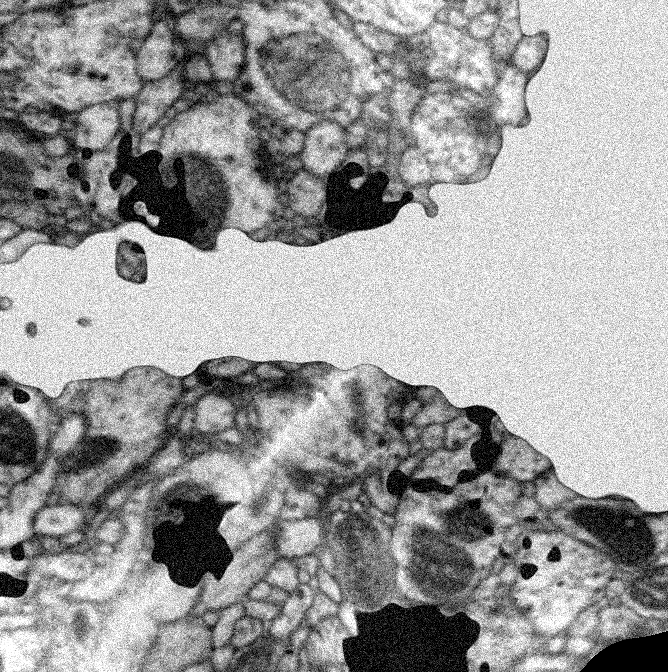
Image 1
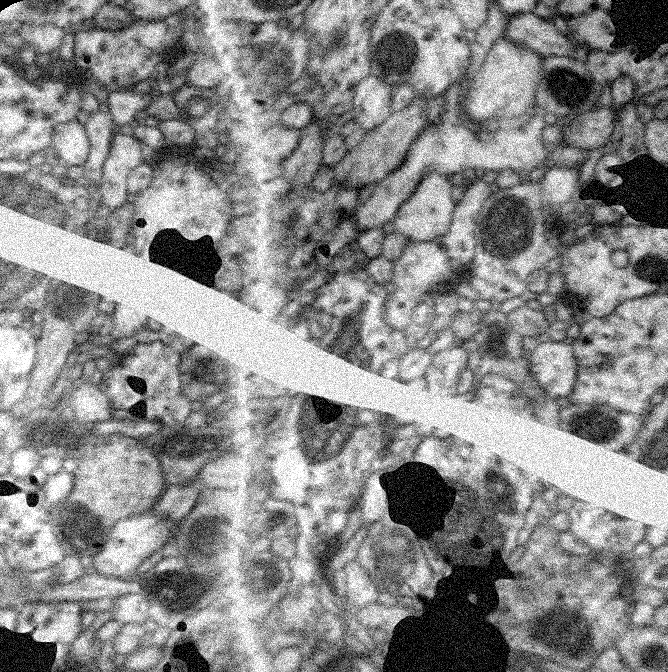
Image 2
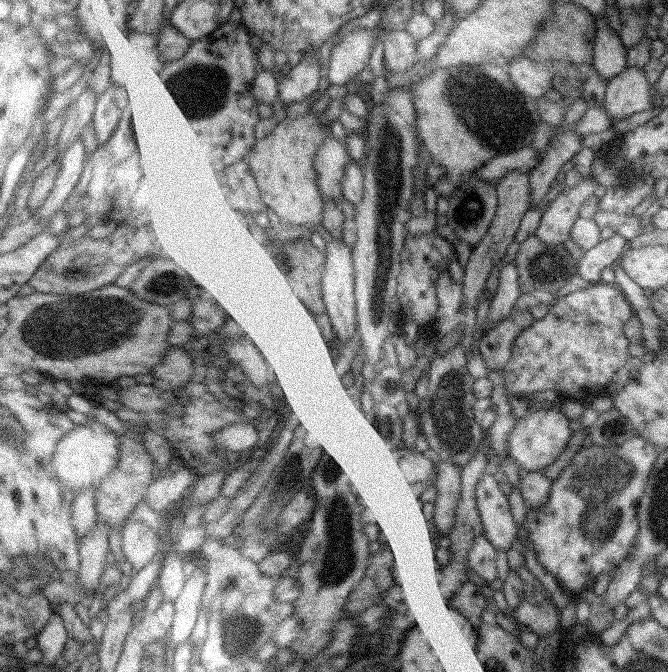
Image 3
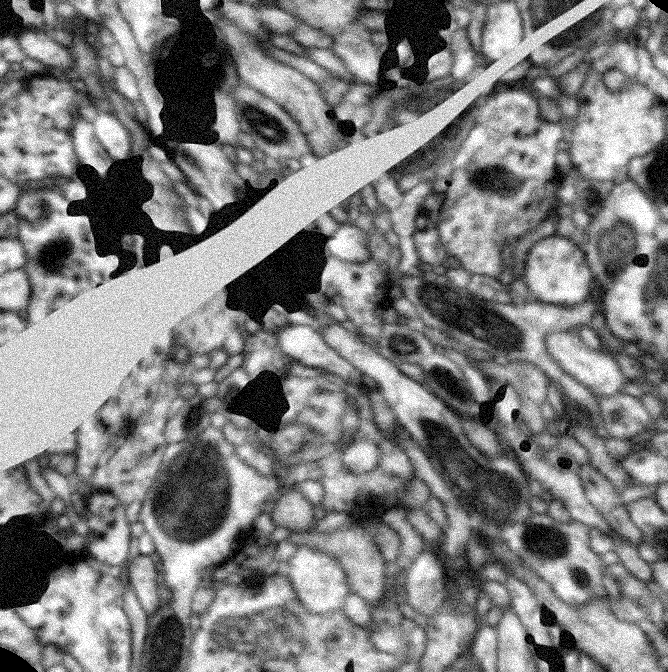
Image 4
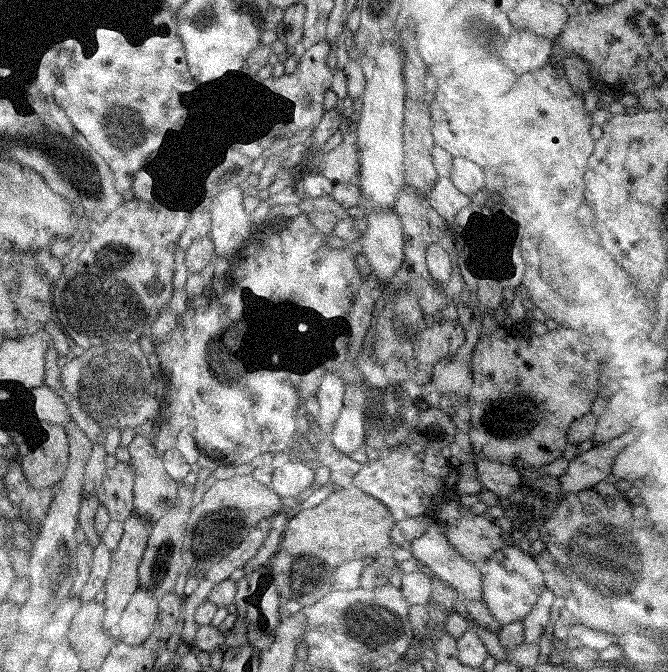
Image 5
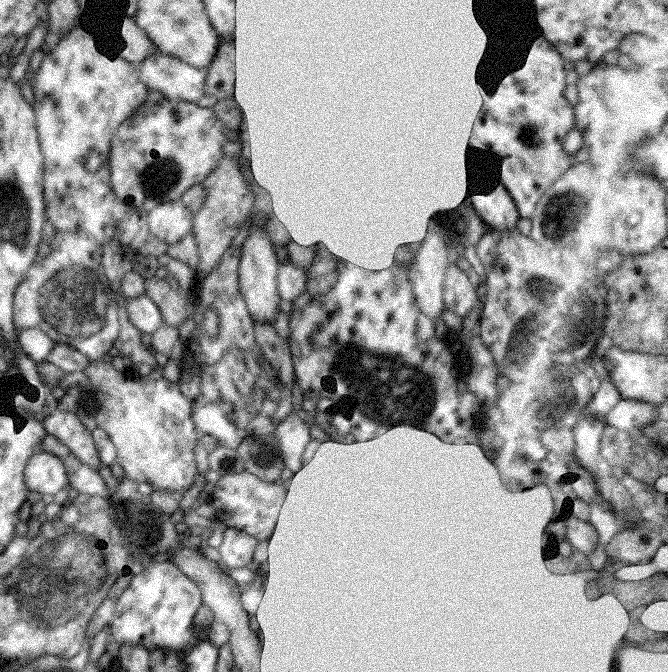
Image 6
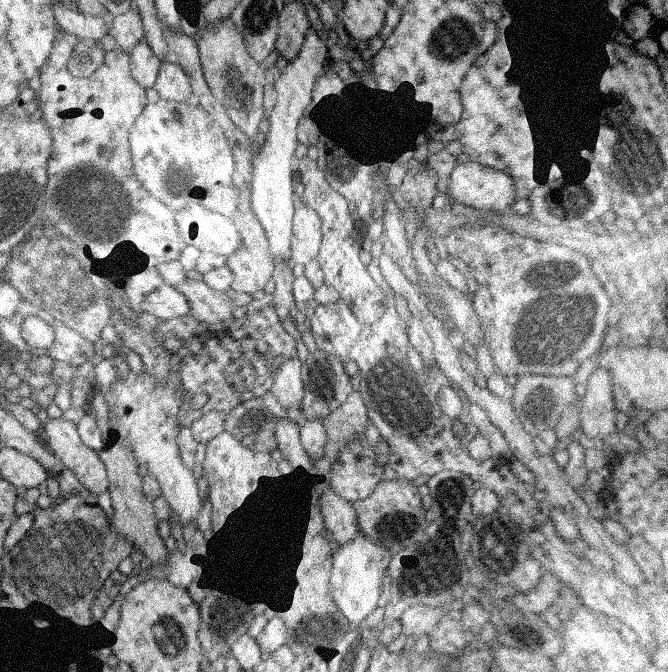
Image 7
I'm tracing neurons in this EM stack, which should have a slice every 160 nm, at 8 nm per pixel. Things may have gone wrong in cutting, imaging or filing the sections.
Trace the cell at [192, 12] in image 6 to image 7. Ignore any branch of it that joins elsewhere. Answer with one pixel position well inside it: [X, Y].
[166, 6]

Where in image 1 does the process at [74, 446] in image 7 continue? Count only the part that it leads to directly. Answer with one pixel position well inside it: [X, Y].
[156, 96]

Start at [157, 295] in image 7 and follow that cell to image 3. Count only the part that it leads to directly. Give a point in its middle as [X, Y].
[82, 457]

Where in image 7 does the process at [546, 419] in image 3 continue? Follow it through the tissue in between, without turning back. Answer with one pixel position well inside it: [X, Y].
[475, 184]

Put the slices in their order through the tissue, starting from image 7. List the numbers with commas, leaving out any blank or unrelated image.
7, 2, 6, 5, 1, 4, 3

